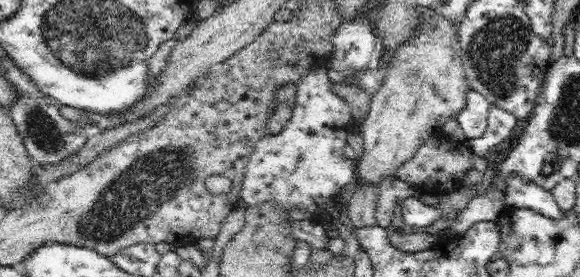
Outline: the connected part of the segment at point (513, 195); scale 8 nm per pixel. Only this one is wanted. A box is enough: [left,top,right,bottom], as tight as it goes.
[504,173,564,220]

